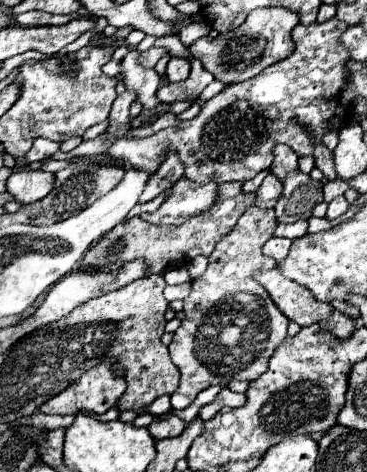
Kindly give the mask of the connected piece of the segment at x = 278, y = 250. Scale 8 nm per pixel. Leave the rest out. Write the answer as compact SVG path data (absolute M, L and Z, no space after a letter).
M272 237L272 239L268 239L268 241L266 241L266 245L264 245L264 255L274 257L274 259L276 259L276 263L280 265L280 263L286 259L286 255L288 255L290 245L292 245L292 241L290 241L290 239Z

